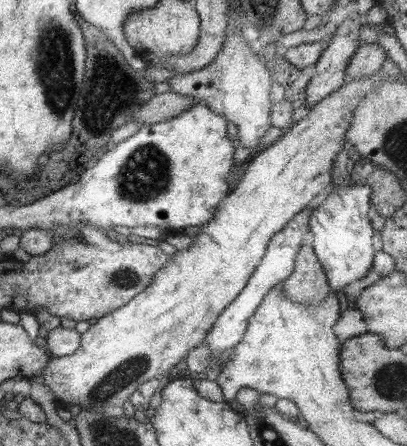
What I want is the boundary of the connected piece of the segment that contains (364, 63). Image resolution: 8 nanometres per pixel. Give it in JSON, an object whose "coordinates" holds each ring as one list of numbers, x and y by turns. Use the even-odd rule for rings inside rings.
{"coordinates":[[379,43,360,44,351,56,346,69,348,81,360,80,380,73,386,57,386,51]]}

